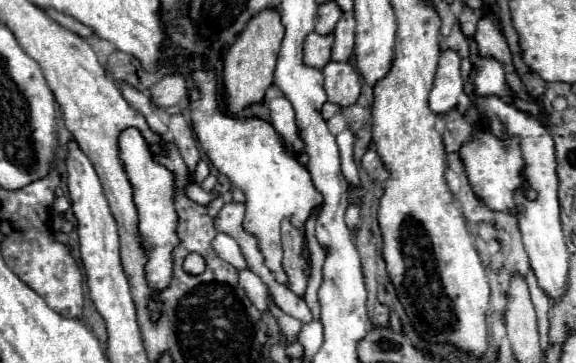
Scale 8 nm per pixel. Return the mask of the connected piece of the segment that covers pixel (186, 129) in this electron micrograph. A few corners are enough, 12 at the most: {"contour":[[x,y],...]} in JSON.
{"contour":[[172,115],[168,133],[188,171],[200,161],[198,141],[182,115]]}

